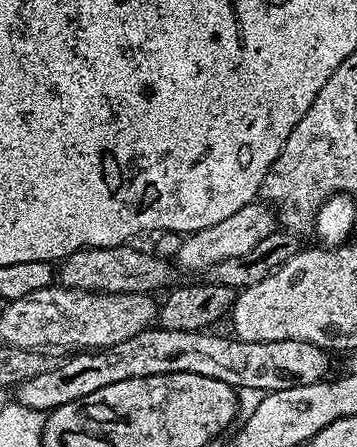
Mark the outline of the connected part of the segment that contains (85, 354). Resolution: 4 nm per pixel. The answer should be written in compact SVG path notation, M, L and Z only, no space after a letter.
M152 326L135 334L134 337L126 338L114 345L107 345L105 348L74 351L66 355L69 357L66 360L62 359L51 370L46 370L44 374L17 385L16 403L36 412L48 414L67 402L75 402L79 398L87 398L87 394L95 394L95 390L103 390L103 386L115 386L115 382L127 382L127 378L151 378L159 374L180 372L203 374L207 378L227 382L238 390L254 388L257 394L287 390L300 384L303 386L319 384L330 375L328 374L330 353L311 342L298 340L247 342L229 334L212 336L213 334L209 330L188 332Z

